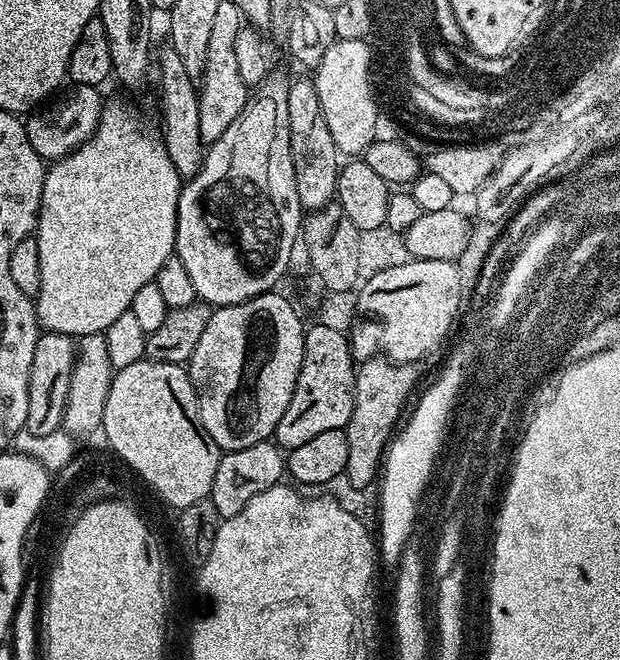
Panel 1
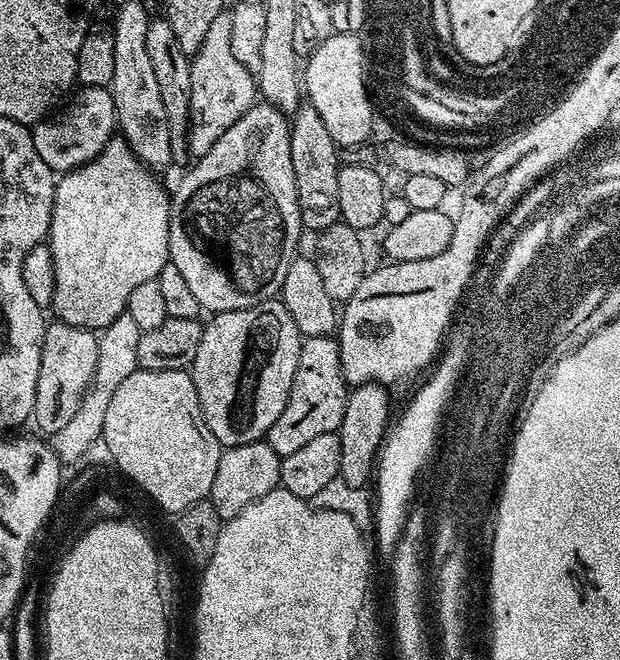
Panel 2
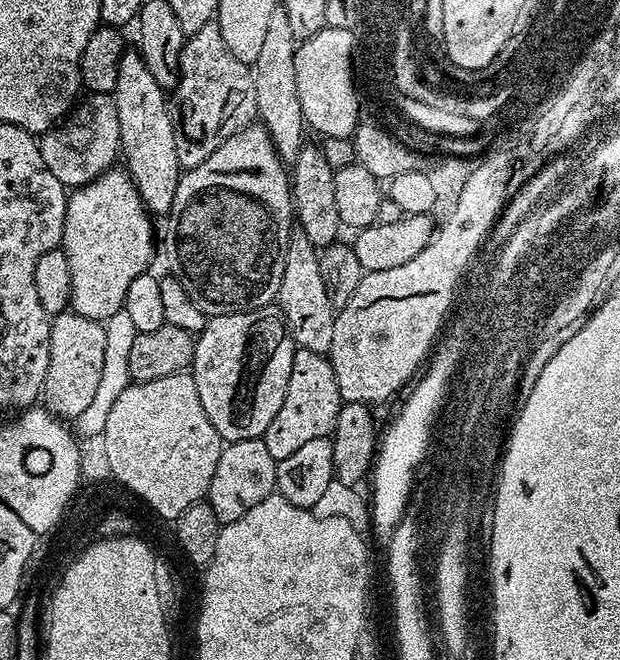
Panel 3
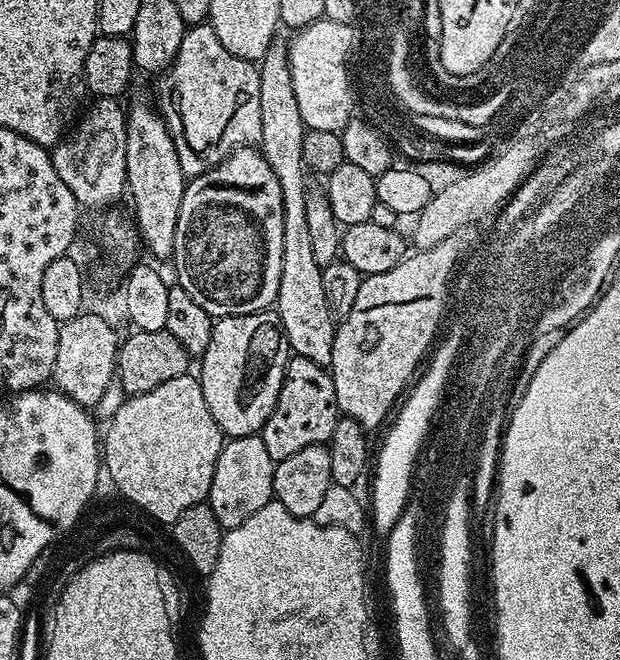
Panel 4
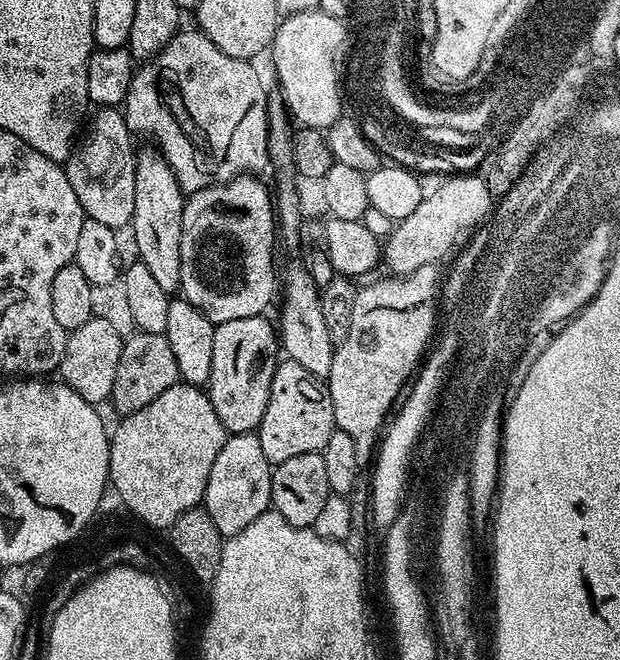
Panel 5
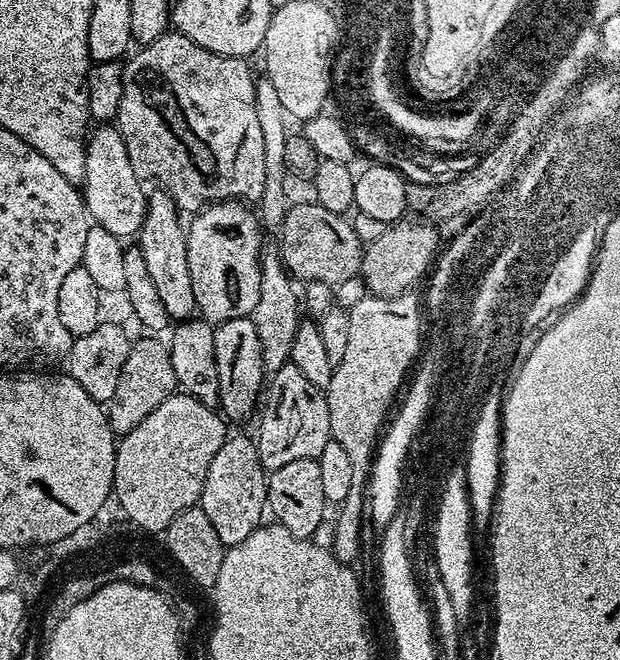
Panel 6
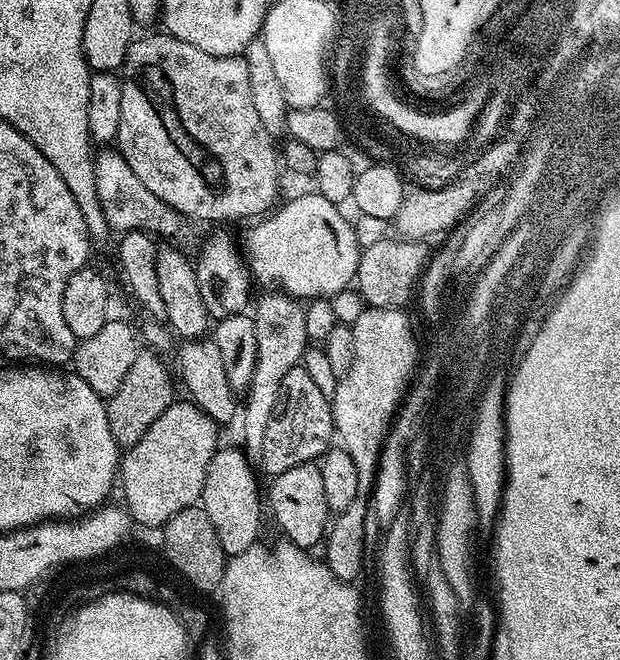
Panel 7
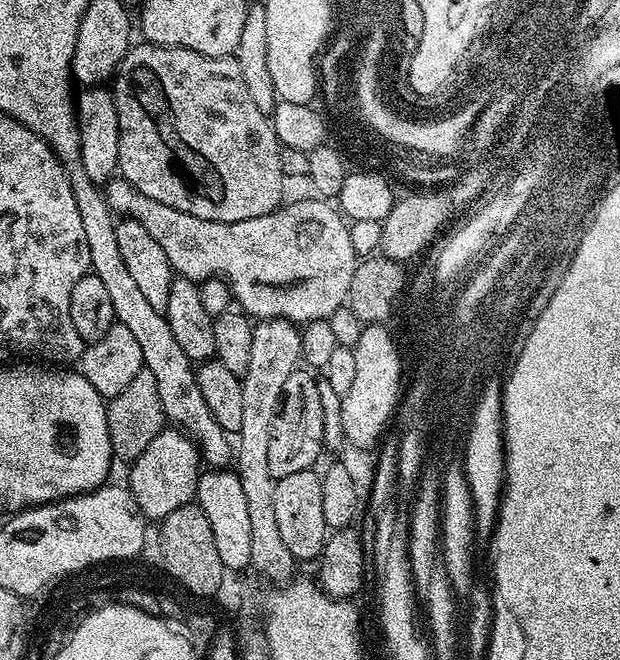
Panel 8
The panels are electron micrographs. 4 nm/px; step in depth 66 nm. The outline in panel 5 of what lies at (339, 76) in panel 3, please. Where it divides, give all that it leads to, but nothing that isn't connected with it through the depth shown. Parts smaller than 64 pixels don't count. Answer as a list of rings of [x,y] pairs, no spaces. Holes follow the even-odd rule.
[[[319,10],[286,16],[279,21],[276,37],[270,45],[270,53],[272,52],[272,64],[276,67],[276,76],[280,79],[279,95],[284,97],[284,107],[288,109],[289,117],[297,125],[327,130],[342,115],[342,80],[334,74],[334,58],[336,52],[342,50],[343,31],[344,24],[341,20],[330,18],[330,14]]]

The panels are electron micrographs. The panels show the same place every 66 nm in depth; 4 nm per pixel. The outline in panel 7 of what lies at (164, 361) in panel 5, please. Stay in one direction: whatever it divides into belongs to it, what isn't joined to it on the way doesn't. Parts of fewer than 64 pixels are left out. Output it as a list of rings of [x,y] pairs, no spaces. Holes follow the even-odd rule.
[[[145,351],[136,355],[134,366],[130,366],[122,386],[118,386],[118,390],[106,400],[110,434],[114,434],[116,447],[121,450],[133,448],[142,434],[146,434],[146,430],[150,430],[154,421],[174,402],[172,380],[168,377],[167,366],[159,360],[161,357],[155,351]]]

